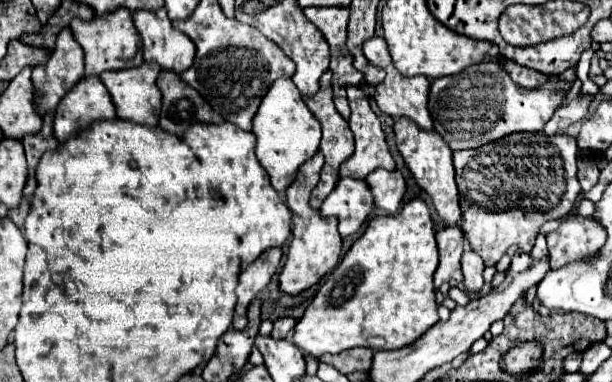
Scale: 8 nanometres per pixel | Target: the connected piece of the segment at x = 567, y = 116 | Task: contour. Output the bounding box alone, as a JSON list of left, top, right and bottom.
[544,97,592,135]

